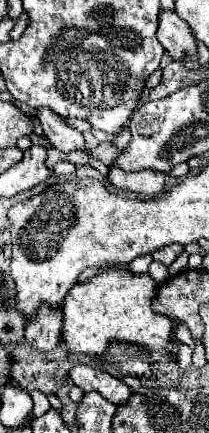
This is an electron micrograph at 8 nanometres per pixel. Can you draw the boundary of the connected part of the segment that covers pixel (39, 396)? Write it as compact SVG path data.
M36 391L36 393L30 393L30 397L34 401L34 417L36 415L44 415L50 409L50 403L48 403L47 396L44 393Z

